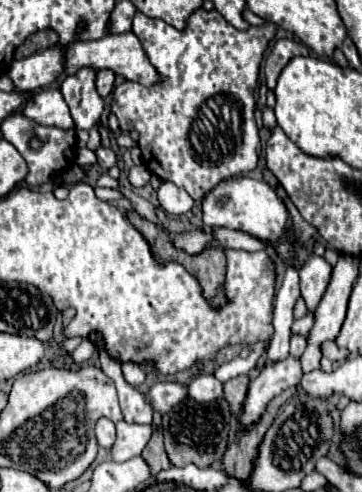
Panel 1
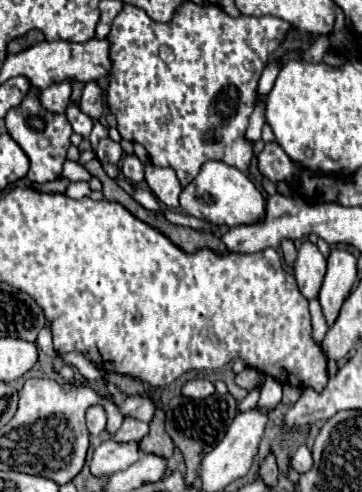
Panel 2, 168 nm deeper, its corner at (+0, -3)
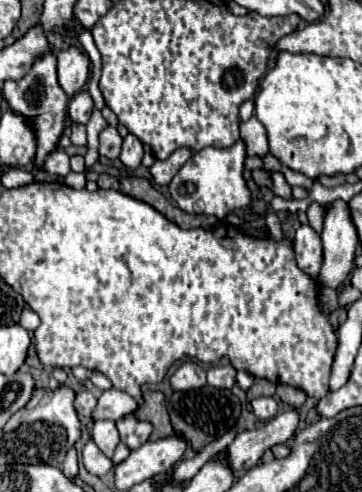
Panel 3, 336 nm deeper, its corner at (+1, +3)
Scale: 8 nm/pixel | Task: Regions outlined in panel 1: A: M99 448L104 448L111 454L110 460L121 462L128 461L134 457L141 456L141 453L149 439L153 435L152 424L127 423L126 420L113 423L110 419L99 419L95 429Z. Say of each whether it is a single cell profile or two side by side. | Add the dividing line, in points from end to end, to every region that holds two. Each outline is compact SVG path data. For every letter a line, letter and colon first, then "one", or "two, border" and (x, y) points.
A: two, border (115, 423), (116, 437), (110, 452)

